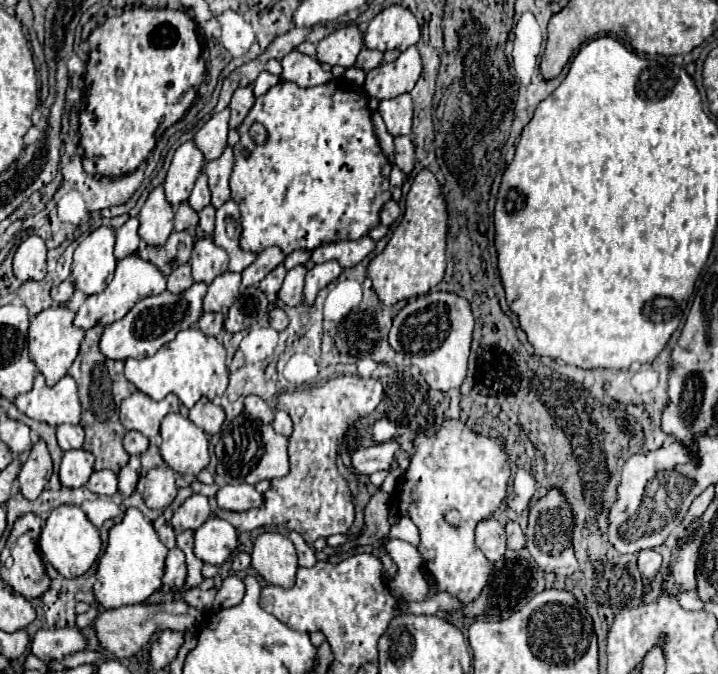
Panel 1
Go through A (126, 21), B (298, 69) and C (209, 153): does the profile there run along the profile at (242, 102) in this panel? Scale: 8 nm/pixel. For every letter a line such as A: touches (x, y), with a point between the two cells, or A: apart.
A: apart
B: apart
C: touches (229, 117)

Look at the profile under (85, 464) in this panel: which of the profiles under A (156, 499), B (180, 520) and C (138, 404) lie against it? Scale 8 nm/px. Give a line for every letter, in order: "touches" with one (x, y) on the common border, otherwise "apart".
A: apart
B: apart
C: apart

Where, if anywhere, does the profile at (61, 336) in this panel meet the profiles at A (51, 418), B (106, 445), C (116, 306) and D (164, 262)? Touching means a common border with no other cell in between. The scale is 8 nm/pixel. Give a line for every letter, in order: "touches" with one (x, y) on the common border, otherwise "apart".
A: touches (45, 380)
B: touches (76, 355)
C: touches (75, 326)
D: apart

